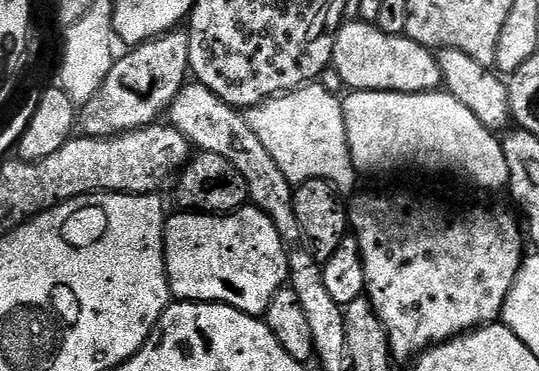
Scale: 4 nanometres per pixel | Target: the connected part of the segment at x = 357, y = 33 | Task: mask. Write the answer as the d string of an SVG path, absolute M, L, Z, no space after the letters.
M345 22L335 35L331 68L340 75L345 89L353 92L435 92L441 87L440 63L433 49L424 48L407 36L382 34L375 24Z

